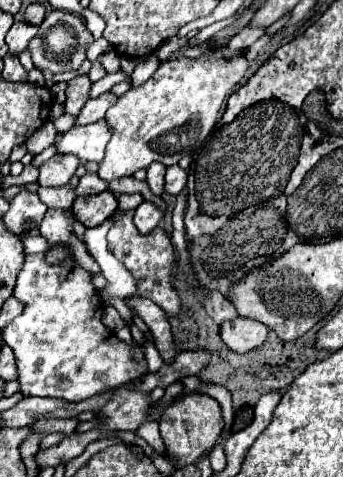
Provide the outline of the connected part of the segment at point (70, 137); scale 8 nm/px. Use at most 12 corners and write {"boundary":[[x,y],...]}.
{"boundary":[[104,120],[72,126],[58,154],[100,162],[110,130]]}

